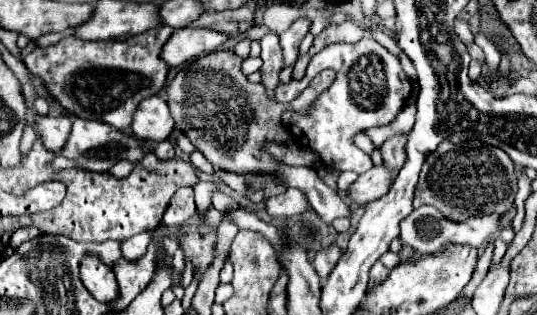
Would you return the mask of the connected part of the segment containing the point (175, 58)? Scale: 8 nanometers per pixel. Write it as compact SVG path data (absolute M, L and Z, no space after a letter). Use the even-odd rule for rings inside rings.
M175 29L169 41L163 45L161 57L177 67L189 59L199 59L201 55L209 55L225 45L229 35L213 31L213 29Z

